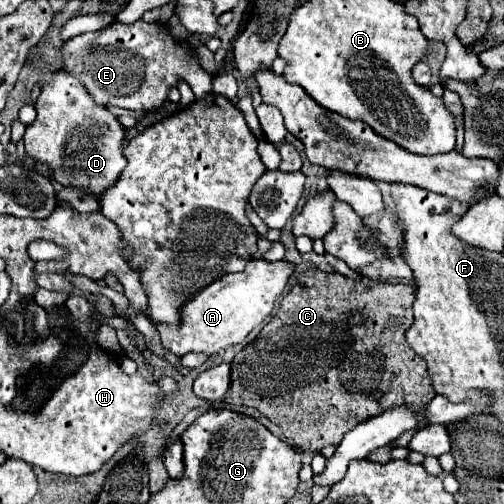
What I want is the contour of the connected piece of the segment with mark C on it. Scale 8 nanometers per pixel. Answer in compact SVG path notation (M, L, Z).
M320 269L304 271L298 283L284 295L272 321L264 325L252 343L234 355L226 403L256 407L310 455L326 445L338 445L358 423L396 405L408 405L414 411L426 409L436 391L426 363L406 341L406 331L412 325L412 301L414 289L404 283L376 283L368 287L340 273L324 273Z

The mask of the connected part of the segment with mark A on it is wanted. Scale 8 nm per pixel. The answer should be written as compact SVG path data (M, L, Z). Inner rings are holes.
M250 259L244 271L224 275L214 283L206 285L204 289L196 291L180 307L180 327L158 325L158 333L164 349L180 357L190 351L204 351L208 355L214 355L226 349L228 345L242 343L246 335L272 313L274 301L286 289L292 271L294 265L286 261L268 263L262 259Z

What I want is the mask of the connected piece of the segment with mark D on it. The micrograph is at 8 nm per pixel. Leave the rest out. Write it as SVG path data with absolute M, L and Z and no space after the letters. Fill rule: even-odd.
M62 69L42 85L34 109L36 119L24 133L26 157L30 157L34 165L46 165L50 169L50 179L62 187L82 189L100 199L104 191L118 181L128 163L122 153L124 127L118 117L110 109L96 105L88 89Z

